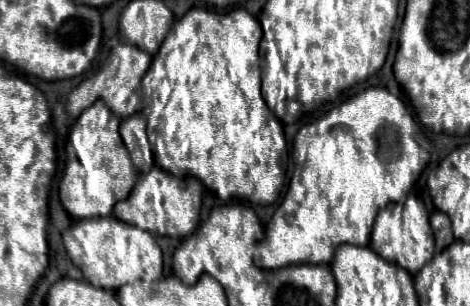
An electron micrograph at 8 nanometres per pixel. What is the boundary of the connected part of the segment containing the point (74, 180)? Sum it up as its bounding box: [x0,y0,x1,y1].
[59,100,137,219]

